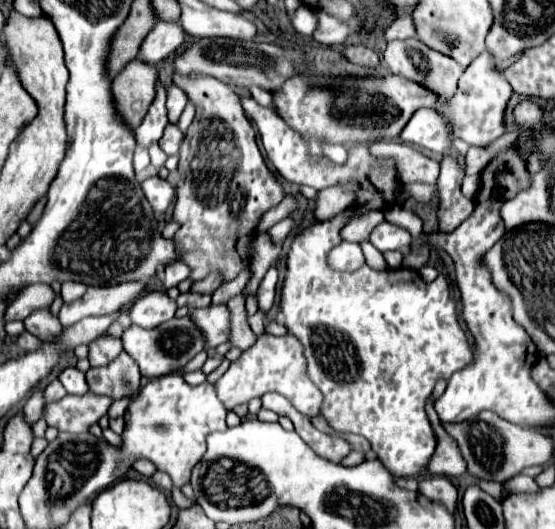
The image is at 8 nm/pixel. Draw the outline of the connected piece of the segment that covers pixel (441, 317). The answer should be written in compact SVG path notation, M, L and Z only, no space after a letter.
M340 213L328 221L320 221L312 227L308 227L306 231L298 233L292 247L290 247L290 253L288 253L288 273L286 273L286 279L284 279L284 285L282 285L282 291L280 291L280 313L284 315L284 325L288 329L288 333L296 335L296 339L300 339L302 347L304 347L304 357L306 357L306 373L310 377L310 381L322 391L324 395L324 403L322 403L322 415L330 421L330 425L336 429L336 431L342 431L342 433L356 433L356 435L362 435L370 441L372 445L372 451L378 455L378 459L382 461L382 465L392 473L392 475L398 475L398 477L418 477L418 475L424 475L426 473L426 467L430 463L430 457L434 455L434 449L436 449L436 435L432 431L432 425L428 421L428 415L426 415L426 401L428 397L432 395L432 389L434 385L438 383L438 379L450 379L456 371L468 367L468 363L472 363L472 347L468 343L468 337L466 337L466 331L462 329L460 325L460 319L458 319L458 309L456 309L456 301L450 293L450 285L446 281L444 275L440 275L436 281L432 283L426 283L422 277L418 277L420 273L416 269L384 269L384 271L374 271L372 267L364 265L360 267L358 271L354 273L334 273L328 265L326 265L326 253L342 242L340 235L340 227L346 223L346 217L348 213Z

